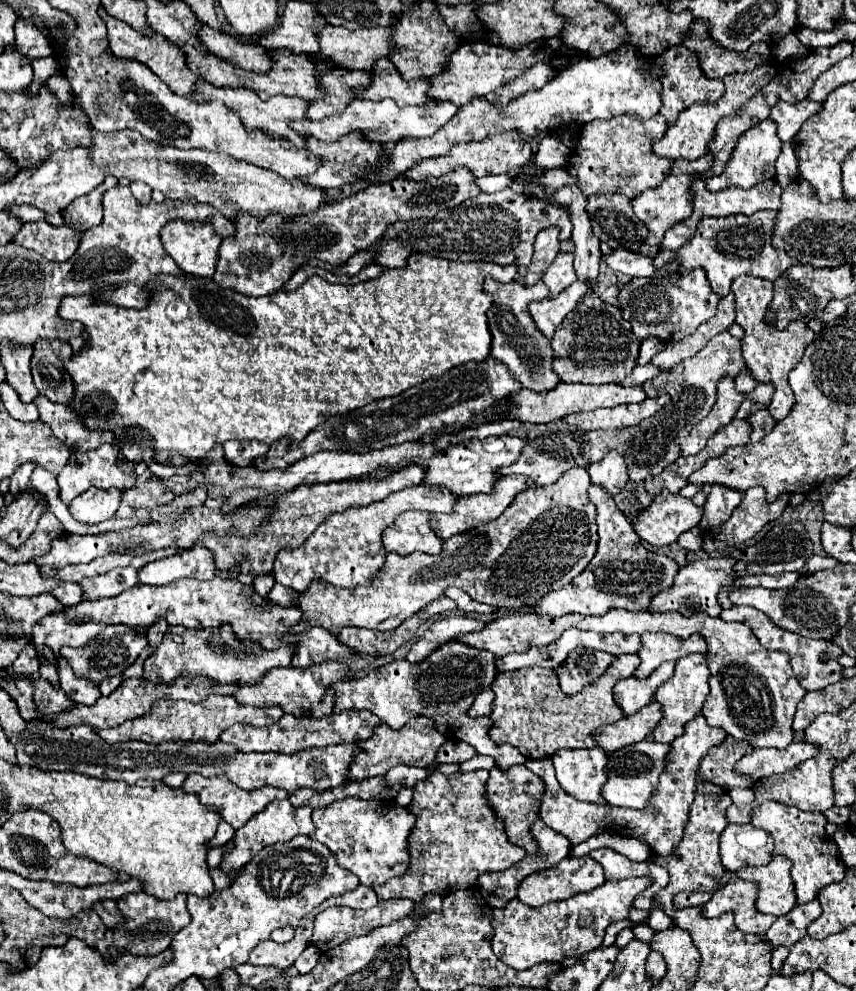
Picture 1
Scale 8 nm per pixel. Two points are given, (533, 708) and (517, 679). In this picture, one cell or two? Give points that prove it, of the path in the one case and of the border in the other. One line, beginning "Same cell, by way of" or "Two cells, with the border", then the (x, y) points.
Same cell, by way of (531, 703)

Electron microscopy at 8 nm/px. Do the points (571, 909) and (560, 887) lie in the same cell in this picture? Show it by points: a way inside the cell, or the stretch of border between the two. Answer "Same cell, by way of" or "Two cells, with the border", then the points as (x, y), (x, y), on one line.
Two cells, with the border (517, 897), (526, 906), (531, 906), (531, 909), (541, 909), (546, 904), (563, 902), (578, 894), (590, 892), (590, 890), (602, 886), (607, 881)

